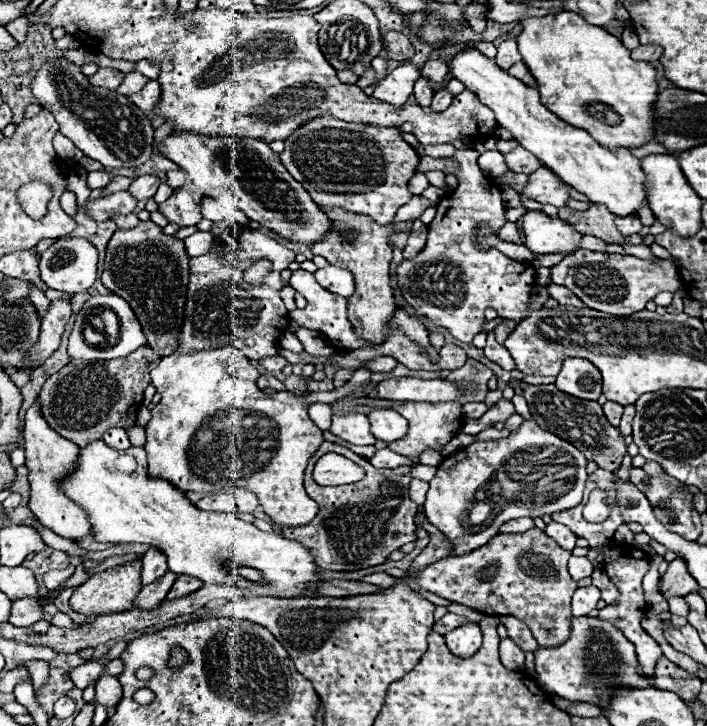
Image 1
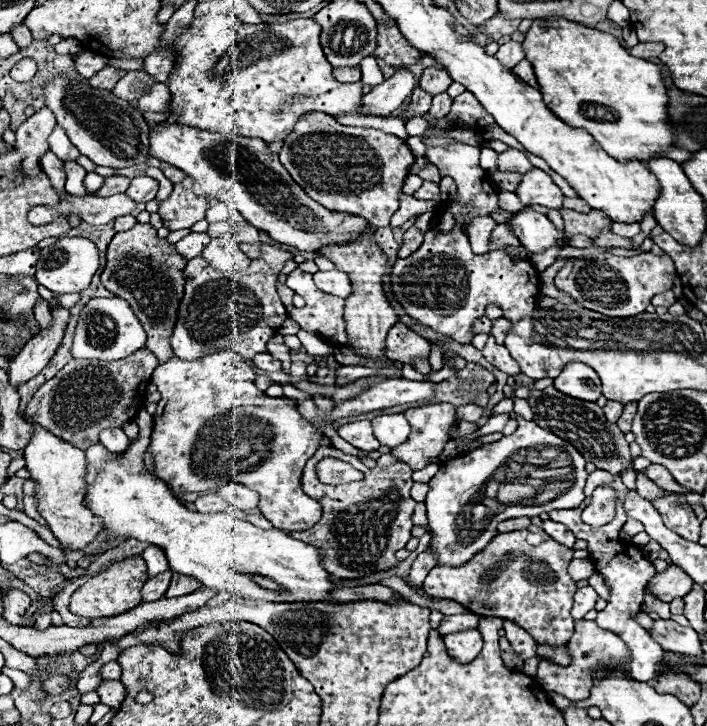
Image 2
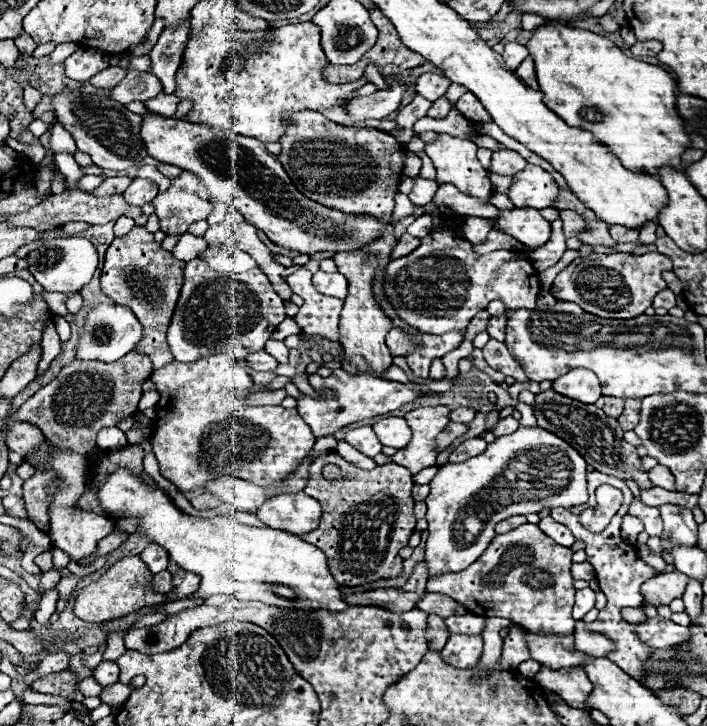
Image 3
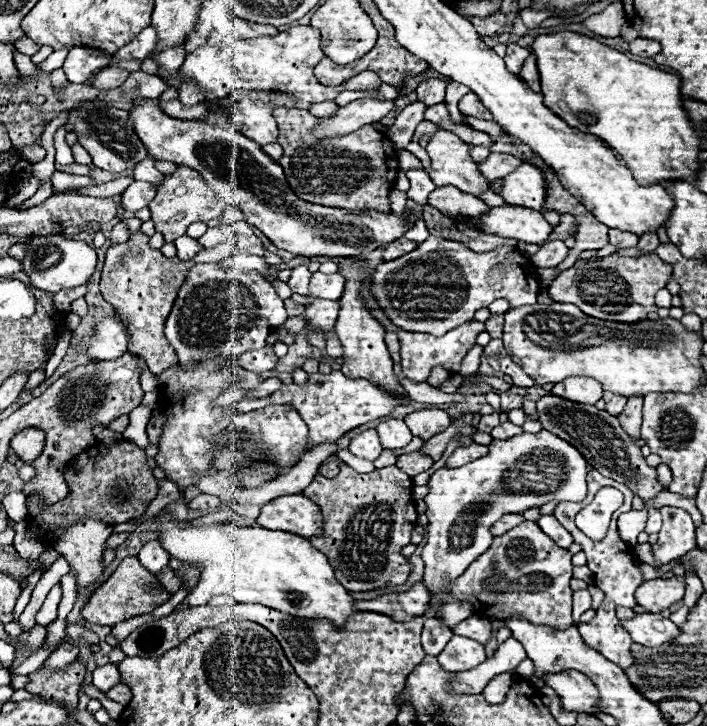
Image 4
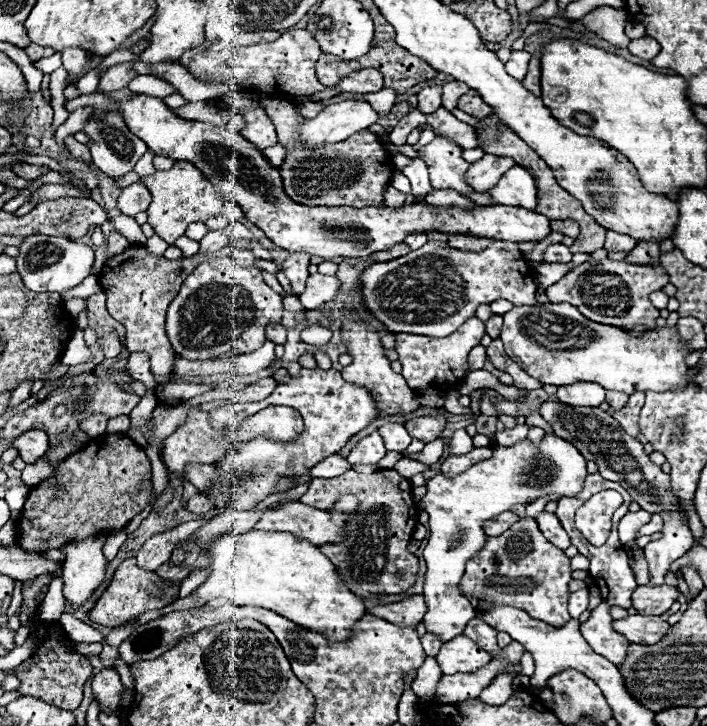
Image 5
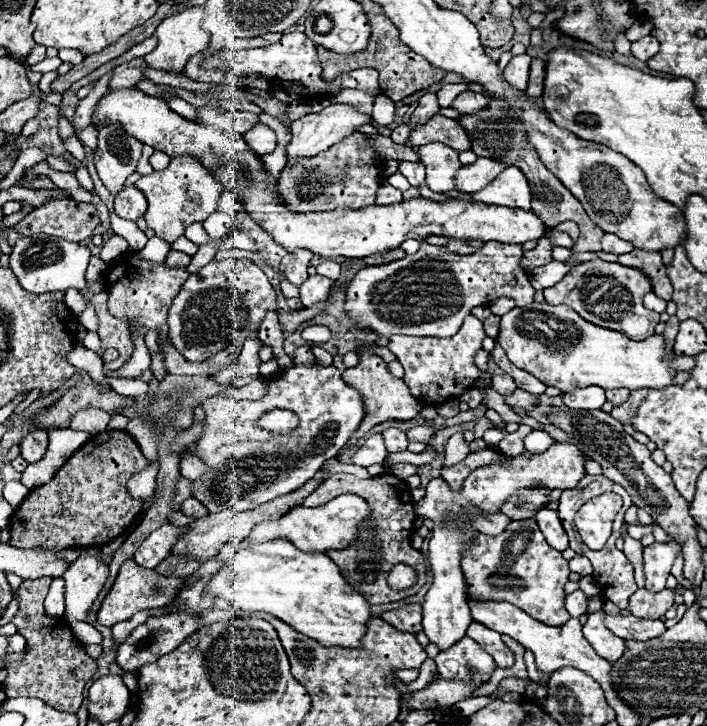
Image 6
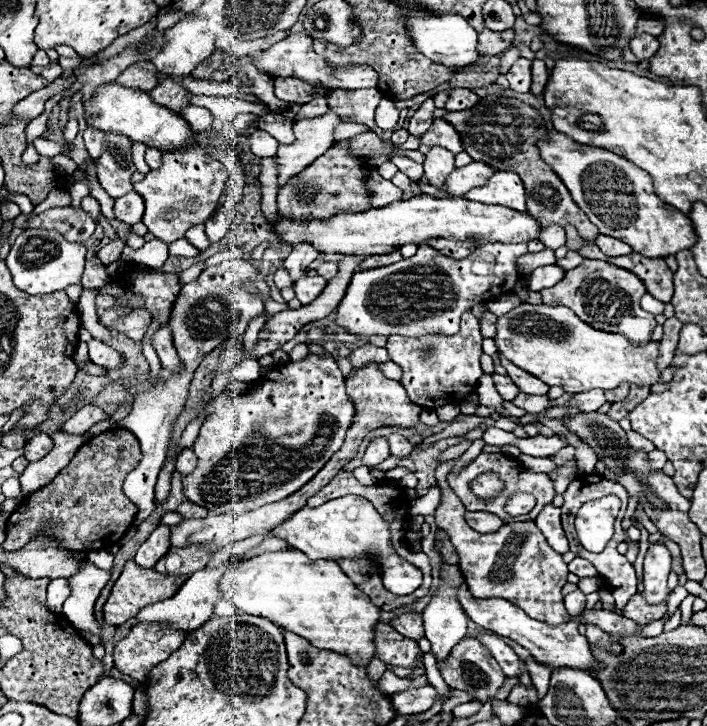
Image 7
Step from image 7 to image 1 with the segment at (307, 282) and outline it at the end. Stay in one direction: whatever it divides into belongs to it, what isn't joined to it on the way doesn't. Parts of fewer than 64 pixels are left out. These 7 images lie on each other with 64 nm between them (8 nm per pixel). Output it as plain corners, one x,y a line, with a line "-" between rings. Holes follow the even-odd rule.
328,266
328,268
322,268
322,270
316,270
314,272
316,276
316,282
326,288
328,292
336,292
338,296
352,296
354,292
354,280
352,280
352,274
350,270
346,268
338,268
338,266

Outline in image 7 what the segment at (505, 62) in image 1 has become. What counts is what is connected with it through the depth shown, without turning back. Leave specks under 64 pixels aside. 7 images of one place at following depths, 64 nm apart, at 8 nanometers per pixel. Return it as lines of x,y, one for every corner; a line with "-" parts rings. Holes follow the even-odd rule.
518,58
518,60
514,62
514,66
510,68
510,72
506,74
506,78
508,78
508,82
510,82
510,88
512,88
514,92
520,92
520,94
528,94
528,92
530,92
530,84
532,84
530,66
532,66
530,60

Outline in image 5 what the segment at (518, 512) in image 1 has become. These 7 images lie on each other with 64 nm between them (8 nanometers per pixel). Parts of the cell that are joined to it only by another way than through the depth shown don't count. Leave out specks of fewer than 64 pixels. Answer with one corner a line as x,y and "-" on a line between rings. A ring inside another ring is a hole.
546,434
538,446
532,446
528,440
512,448
494,446
494,456
490,460
474,464
456,478
446,478
444,474
430,478
426,482
428,494
420,502
422,510
430,516
430,538
424,548
424,560
428,562
424,584
424,600
428,606
424,616
426,630
442,642
450,642
454,636
460,636
462,628
476,616
470,600
458,592
458,584
464,576
464,564
486,542
482,522
496,518
514,504
534,502
546,496
542,492
548,484
552,484
552,492
558,496
576,496
582,490
584,478
584,456
574,444
550,434

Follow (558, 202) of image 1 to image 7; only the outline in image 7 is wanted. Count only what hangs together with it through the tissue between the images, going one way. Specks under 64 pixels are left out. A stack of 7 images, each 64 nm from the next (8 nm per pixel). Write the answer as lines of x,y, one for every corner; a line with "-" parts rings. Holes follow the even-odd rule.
496,172
484,186
472,188
462,198
482,202
482,204
498,204
518,212
526,212
526,196
524,196
522,180
516,172

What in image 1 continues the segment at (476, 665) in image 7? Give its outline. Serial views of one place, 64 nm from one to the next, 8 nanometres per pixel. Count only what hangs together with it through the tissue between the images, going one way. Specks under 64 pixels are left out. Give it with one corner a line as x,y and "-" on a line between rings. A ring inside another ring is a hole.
472,622
456,628
454,632
444,634
444,638
446,638
446,646
450,648
450,652
454,652
454,656
458,654
458,656
470,658
482,646
482,632
478,624
472,624

